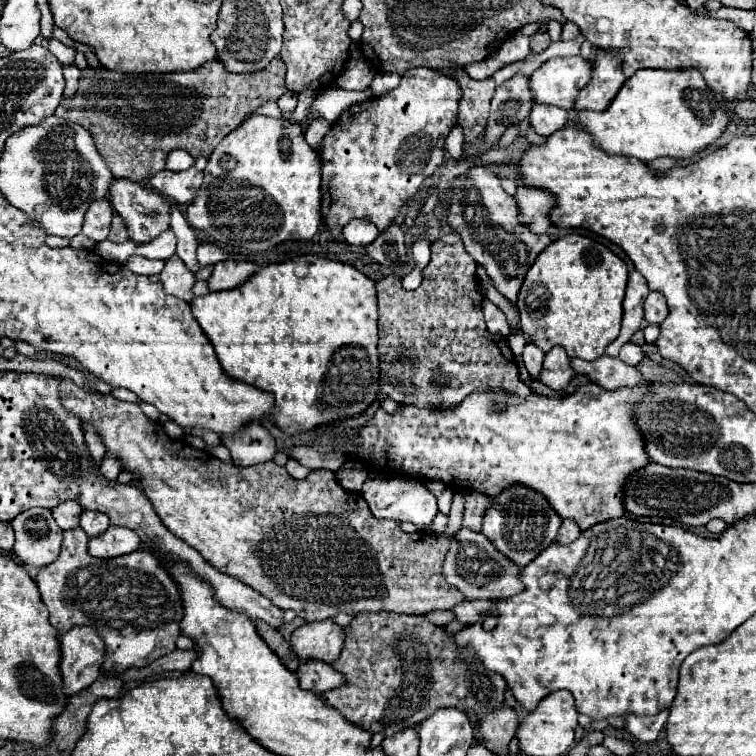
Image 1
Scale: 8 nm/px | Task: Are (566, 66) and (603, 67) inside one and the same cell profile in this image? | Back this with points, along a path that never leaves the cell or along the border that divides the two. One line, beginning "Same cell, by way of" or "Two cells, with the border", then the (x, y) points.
Two cells, with the border (573, 111), (573, 106), (576, 102), (578, 93), (590, 82), (590, 79), (592, 79), (593, 59)

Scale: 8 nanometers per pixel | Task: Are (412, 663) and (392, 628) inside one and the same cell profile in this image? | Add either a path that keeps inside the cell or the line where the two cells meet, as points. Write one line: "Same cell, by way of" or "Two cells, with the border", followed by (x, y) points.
Same cell, by way of (395, 647)

